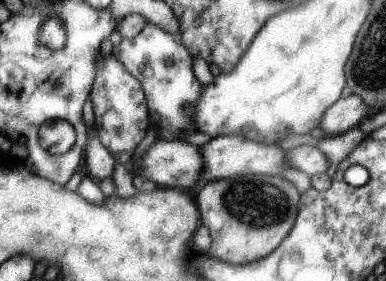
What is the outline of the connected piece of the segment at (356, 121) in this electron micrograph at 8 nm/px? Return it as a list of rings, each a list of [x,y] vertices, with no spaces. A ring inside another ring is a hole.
[[[352,93],[347,98],[338,99],[328,108],[318,127],[324,130],[325,136],[341,135],[351,128],[360,126],[367,119],[368,110],[362,97]]]

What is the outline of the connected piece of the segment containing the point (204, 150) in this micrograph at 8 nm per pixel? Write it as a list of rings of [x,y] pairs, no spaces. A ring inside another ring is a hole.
[[[228,136],[212,138],[208,143],[200,146],[198,152],[202,154],[202,172],[198,176],[198,180],[194,182],[192,191],[195,194],[206,186],[208,183],[213,183],[214,180],[222,180],[228,176],[238,175],[270,175],[289,180],[301,192],[308,191],[312,187],[312,177],[305,172],[293,169],[287,161],[287,152],[280,147],[279,143],[271,145],[264,142],[258,142],[252,139],[244,138],[243,136]]]

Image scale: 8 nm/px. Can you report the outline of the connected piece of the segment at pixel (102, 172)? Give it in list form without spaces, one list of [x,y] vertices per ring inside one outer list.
[[[96,124],[91,126],[92,133],[85,147],[84,164],[88,171],[87,179],[100,182],[113,176],[116,166],[115,156],[112,155],[98,138]]]

